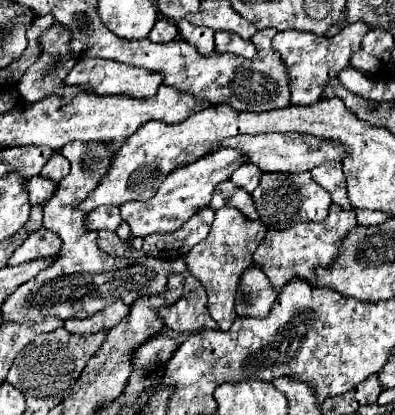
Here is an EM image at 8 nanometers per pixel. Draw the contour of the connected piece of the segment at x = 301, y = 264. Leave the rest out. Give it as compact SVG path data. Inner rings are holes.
M333 204L329 208L327 218L321 222L299 222L287 230L267 230L265 238L261 240L261 244L257 246L257 250L253 254L255 266L259 266L267 274L267 278L271 280L277 294L281 294L285 284L295 276L301 276L313 284L315 282L313 270L317 266L333 264L343 240L347 238L347 232L351 232L351 228L357 228L357 226L359 224L355 218L355 210L347 212L347 210L339 208L337 204Z

